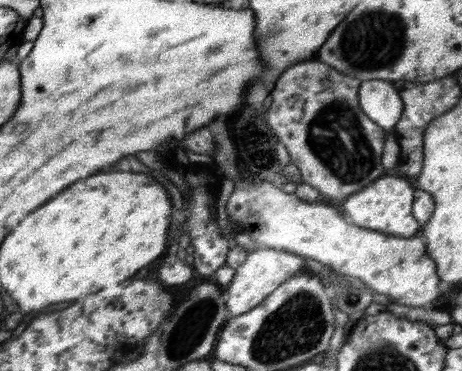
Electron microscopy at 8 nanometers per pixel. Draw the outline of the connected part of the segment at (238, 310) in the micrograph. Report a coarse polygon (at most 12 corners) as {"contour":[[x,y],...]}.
{"contour":[[249,248],[225,289],[229,318],[258,306],[305,257]]}

